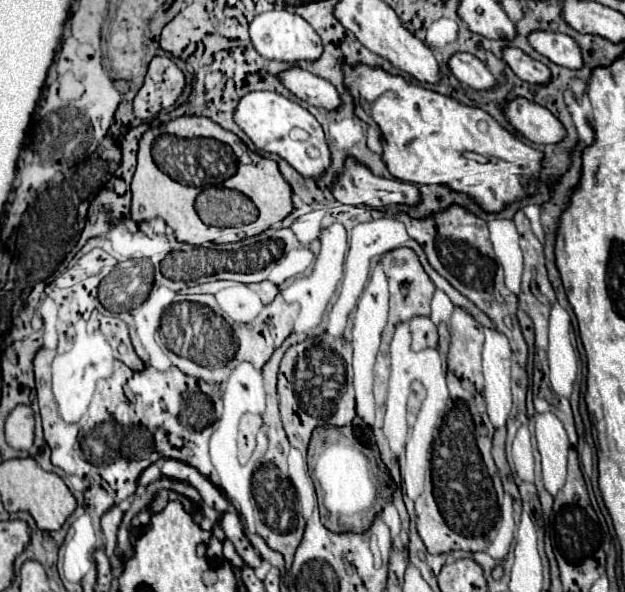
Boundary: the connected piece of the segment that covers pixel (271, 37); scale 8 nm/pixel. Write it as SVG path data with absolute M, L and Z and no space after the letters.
M269 10L263 14L257 14L253 22L249 24L249 36L255 46L255 50L269 60L281 60L281 62L297 62L297 60L317 60L323 52L321 38L311 28L307 20L303 20L299 14L293 14L289 10Z

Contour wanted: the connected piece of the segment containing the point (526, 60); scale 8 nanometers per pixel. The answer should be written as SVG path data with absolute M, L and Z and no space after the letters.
M505 46L503 48L503 60L507 62L507 66L525 82L531 84L543 84L551 78L551 72L545 64L533 60L531 56L527 56L523 50L513 48L513 46Z

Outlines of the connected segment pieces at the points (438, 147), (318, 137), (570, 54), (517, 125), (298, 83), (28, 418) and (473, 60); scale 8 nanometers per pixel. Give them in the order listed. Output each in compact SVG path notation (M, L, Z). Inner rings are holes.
M341 62L341 70L345 76L345 86L353 96L355 114L367 122L379 126L381 142L383 142L383 162L387 164L391 176L411 182L411 184L447 184L449 188L457 192L465 192L475 198L475 202L487 210L487 212L499 212L509 202L519 200L527 194L535 192L535 180L541 170L541 158L543 152L533 150L525 142L521 142L517 136L513 136L509 130L499 126L493 116L489 116L485 110L461 104L459 100L427 90L419 84L407 82L399 74L389 74L379 66L367 66L367 64L347 64ZM463 152L475 152L487 158L485 164L477 160L463 158Z
M249 92L249 94L245 94L239 100L233 118L235 118L237 126L251 138L251 142L259 150L279 154L301 176L315 178L331 164L331 152L327 148L321 124L315 120L315 116L309 110L305 110L297 102L285 98L277 92ZM295 130L305 132L305 138L301 140L301 134L295 134Z
M533 30L529 34L529 44L543 56L547 56L551 62L567 68L581 68L583 58L579 44L561 32L545 32L545 30Z
M527 98L507 100L503 114L517 132L535 144L557 144L565 136L561 122L547 108Z
M293 66L289 70L279 72L277 78L299 100L305 100L305 102L309 102L309 104L313 104L317 108L321 106L321 108L327 108L327 110L335 110L339 106L339 102L341 102L337 90L333 88L333 84L329 84L323 78L313 76L311 72L303 70L299 66Z
M27 404L15 406L5 422L7 444L15 450L29 450L33 446L33 410Z
M455 52L449 58L449 70L461 84L467 84L475 90L487 90L495 84L495 76L487 70L487 66L477 56L467 52Z

